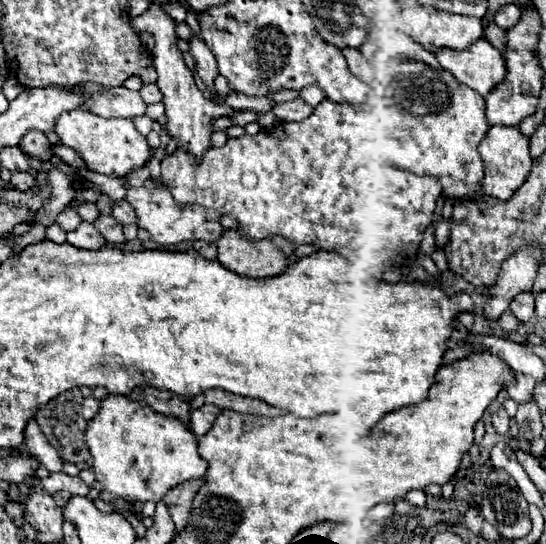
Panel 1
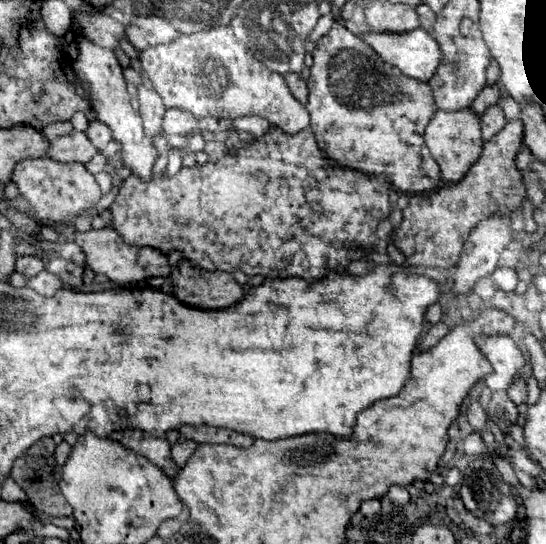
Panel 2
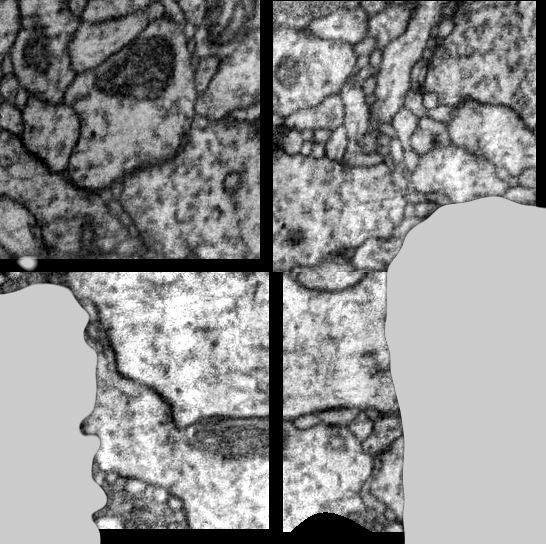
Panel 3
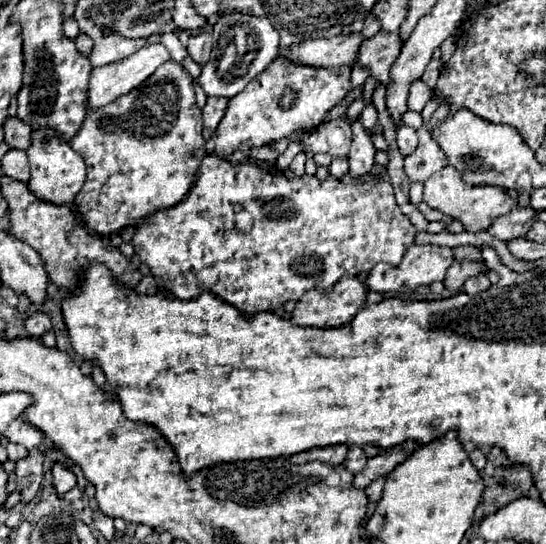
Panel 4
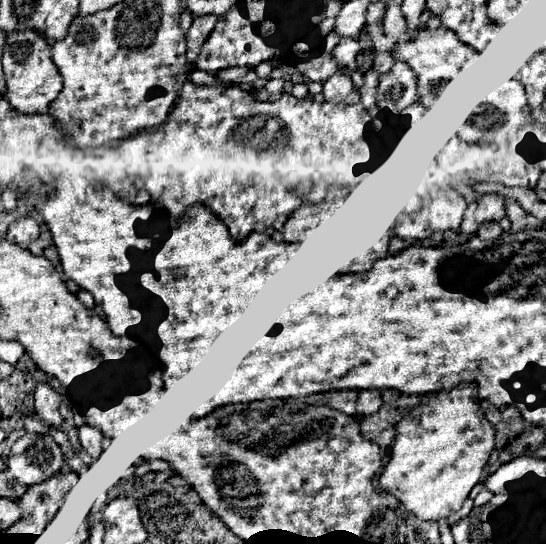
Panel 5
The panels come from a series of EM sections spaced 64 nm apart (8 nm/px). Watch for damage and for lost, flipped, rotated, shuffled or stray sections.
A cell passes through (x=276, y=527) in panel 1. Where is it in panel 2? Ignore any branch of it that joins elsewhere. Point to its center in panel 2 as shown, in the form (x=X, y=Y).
(x=253, y=509)

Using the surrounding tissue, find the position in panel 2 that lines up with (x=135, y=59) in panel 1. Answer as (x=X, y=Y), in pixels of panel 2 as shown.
(x=77, y=102)

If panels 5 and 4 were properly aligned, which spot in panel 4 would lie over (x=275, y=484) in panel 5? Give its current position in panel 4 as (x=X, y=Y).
(x=264, y=540)

